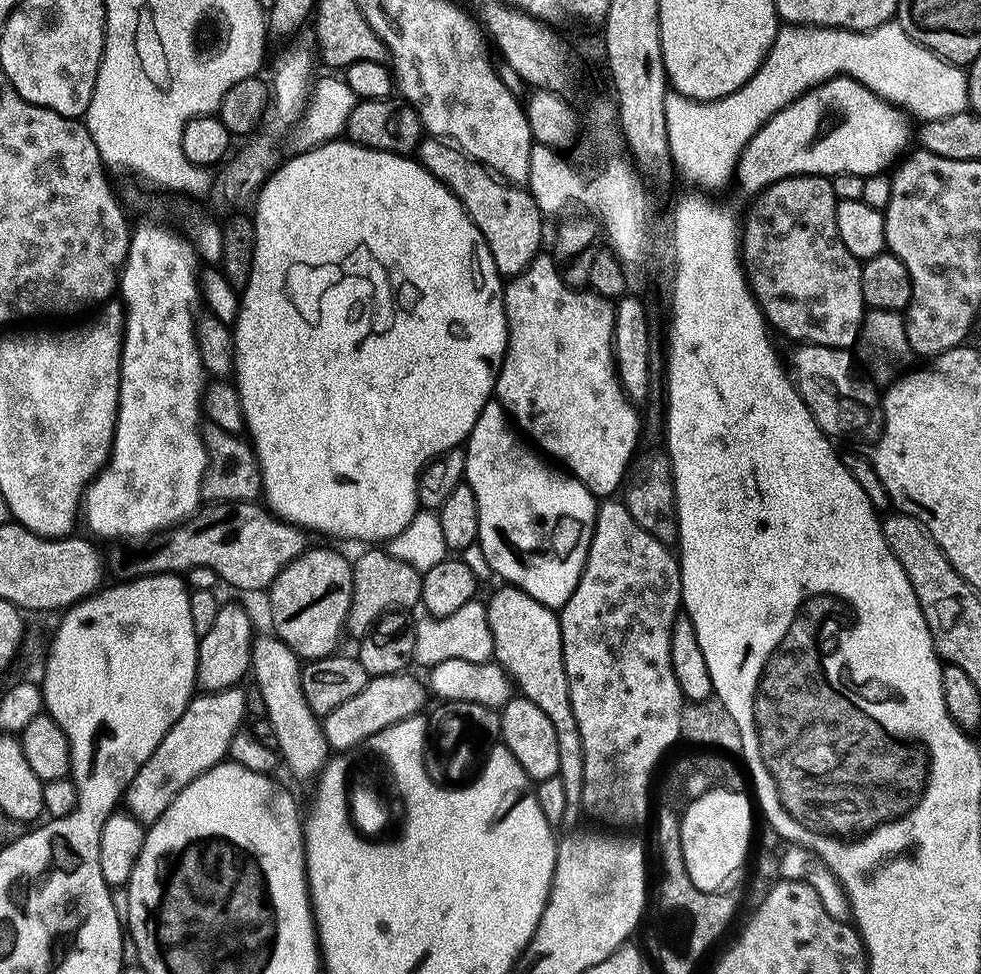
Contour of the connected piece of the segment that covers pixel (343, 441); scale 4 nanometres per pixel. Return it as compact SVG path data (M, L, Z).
M347 138L331 140L306 152L297 152L289 155L288 158L289 160L285 164L283 161L265 179L258 192L260 197L256 200L256 212L254 211L256 222L254 262L250 270L248 284L242 290L242 295L240 296L240 309L236 315L236 322L232 333L234 346L236 347L234 383L236 385L236 393L240 395L240 401L242 402L246 432L255 451L256 461L260 464L260 477L264 480L262 496L273 516L280 517L287 524L295 524L297 528L303 528L309 533L321 532L324 536L337 536L340 540L386 542L390 538L394 538L394 534L406 530L408 523L415 518L418 511L416 480L420 476L420 471L424 469L425 464L452 448L461 447L467 441L469 434L474 430L474 422L478 422L478 414L482 414L482 410L488 405L489 400L493 399L496 390L496 375L500 373L500 363L504 360L504 351L508 348L508 323L504 313L504 284L502 283L500 271L496 268L494 258L490 254L490 250L486 246L482 247L484 236L478 230L475 222L468 216L468 213L465 212L464 207L460 205L460 199L441 180L434 179L415 159L408 156L396 156L392 152L379 152L373 148L364 148L360 144L353 144Z

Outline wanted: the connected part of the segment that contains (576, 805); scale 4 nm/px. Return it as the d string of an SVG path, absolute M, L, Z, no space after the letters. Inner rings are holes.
M500 586L489 600L488 625L492 635L492 655L495 663L504 669L513 681L528 680L518 688L519 695L526 697L554 726L558 737L558 770L562 786L566 789L566 810L575 814L582 808L582 786L584 785L584 759L582 758L582 740L574 722L574 710L570 706L568 683L564 674L562 658L562 640L560 617L553 609L547 608L538 598L530 598L520 588Z

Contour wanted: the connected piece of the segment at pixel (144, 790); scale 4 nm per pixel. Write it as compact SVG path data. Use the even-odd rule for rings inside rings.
M233 686L223 688L221 692L193 695L188 702L188 709L180 715L178 722L174 722L174 726L168 728L160 745L150 754L148 761L137 770L134 778L128 782L122 804L127 811L131 812L135 820L139 820L145 826L151 826L167 810L170 802L174 802L174 798L179 792L186 786L190 786L190 782L194 782L194 778L206 774L206 770L210 770L227 757L230 742L234 738L234 734L241 731L243 725L240 724L244 720L244 692L242 689L243 687Z

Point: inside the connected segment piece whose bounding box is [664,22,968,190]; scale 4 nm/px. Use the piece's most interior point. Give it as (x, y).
(705, 138)

